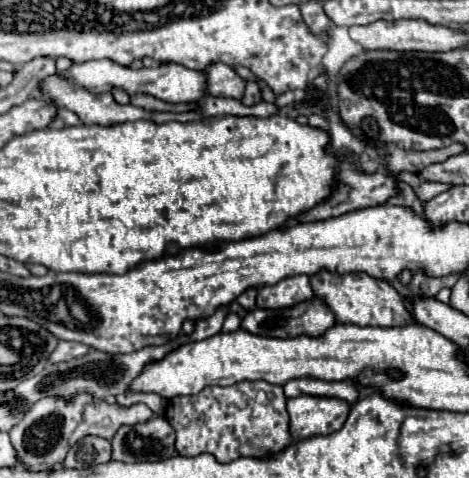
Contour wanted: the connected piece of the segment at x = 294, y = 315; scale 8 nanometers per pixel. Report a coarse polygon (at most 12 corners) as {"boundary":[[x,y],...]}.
{"boundary":[[315,296],[293,308],[255,308],[241,328],[273,338],[323,334],[333,312]]}

